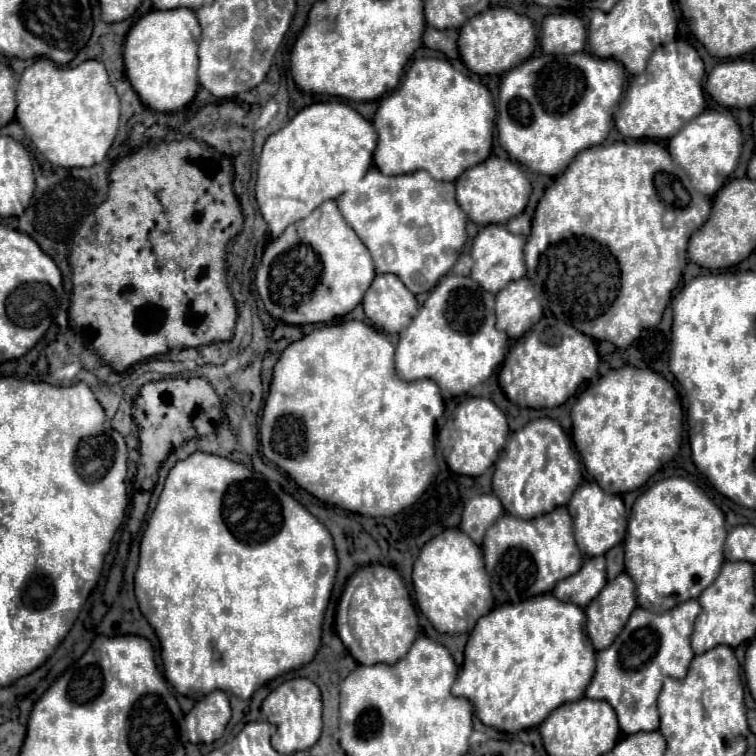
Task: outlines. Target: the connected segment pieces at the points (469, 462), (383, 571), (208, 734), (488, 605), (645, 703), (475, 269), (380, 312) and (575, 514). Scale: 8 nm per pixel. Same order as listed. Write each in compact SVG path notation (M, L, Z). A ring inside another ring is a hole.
M466 398L456 406L452 416L439 430L439 446L452 472L464 476L480 476L496 462L498 454L504 450L509 432L506 414L492 400Z
M368 564L356 570L338 602L336 632L358 664L398 662L418 634L418 616L402 576L392 566L384 564Z
M214 690L198 700L180 723L180 739L185 743L209 745L218 740L230 720L228 694Z
M444 530L422 546L414 562L412 582L422 614L428 616L438 632L470 632L476 624L476 618L488 614L488 610L492 610L494 606L488 574L484 570L482 550L462 530Z
M696 600L682 602L662 614L636 608L618 638L596 654L596 674L586 696L606 700L616 710L624 734L658 730L658 692L664 678L684 678L694 656L690 648L690 632L698 614L700 604Z
M488 224L484 226L474 242L472 242L472 250L470 250L470 256L474 260L474 266L472 266L472 278L476 278L476 282L480 282L480 286L484 286L484 290L496 294L500 292L504 286L508 286L508 282L516 280L516 278L522 278L526 274L526 264L524 264L524 244L526 244L526 238L524 236L518 236L518 234L512 234L508 232L502 224Z
M374 268L375 275L362 300L364 314L378 330L396 334L416 316L418 302L396 274L378 274Z
M584 482L568 502L568 512L574 520L574 538L582 554L602 556L610 548L618 546L626 536L626 508L620 496L606 494L596 482Z

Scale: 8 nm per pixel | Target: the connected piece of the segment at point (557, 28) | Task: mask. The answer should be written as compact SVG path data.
M550 14L542 22L540 46L544 54L574 54L586 44L584 22L574 14Z

